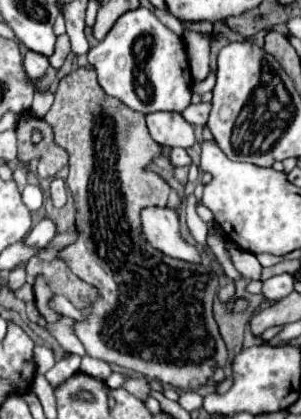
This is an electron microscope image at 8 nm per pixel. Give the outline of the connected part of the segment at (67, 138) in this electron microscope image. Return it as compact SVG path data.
M78 67L60 81L54 103L44 119L52 125L54 143L70 155L66 183L76 205L78 239L60 249L58 257L74 275L98 289L98 297L82 309L84 319L74 321L76 337L90 357L116 363L182 391L196 391L228 361L226 345L212 317L212 297L218 289L218 273L212 267L160 253L148 245L140 233L140 209L144 205L166 205L170 193L170 185L162 175L146 171L146 165L160 153L160 145L148 135L144 115L120 105L120 101L112 101L112 97L104 97L94 69Z

